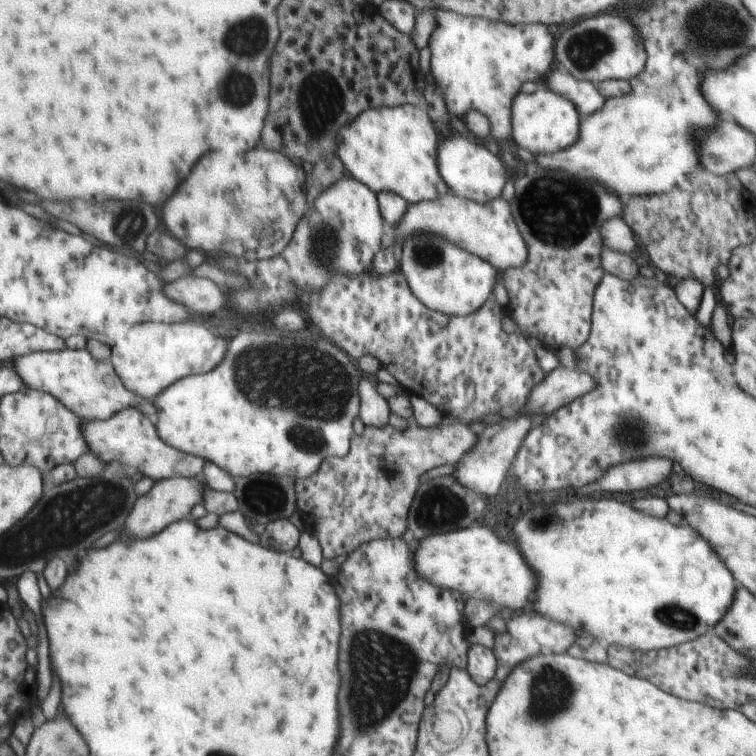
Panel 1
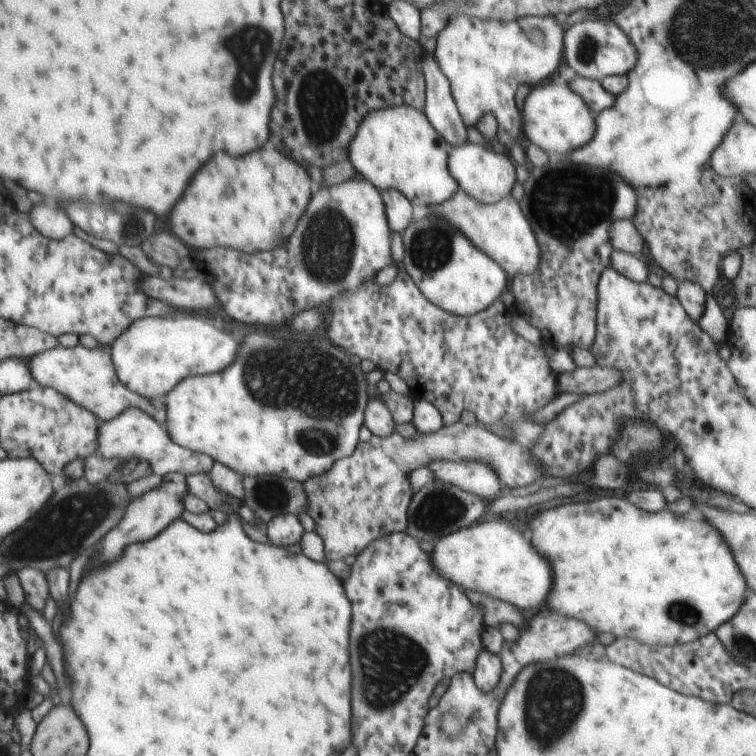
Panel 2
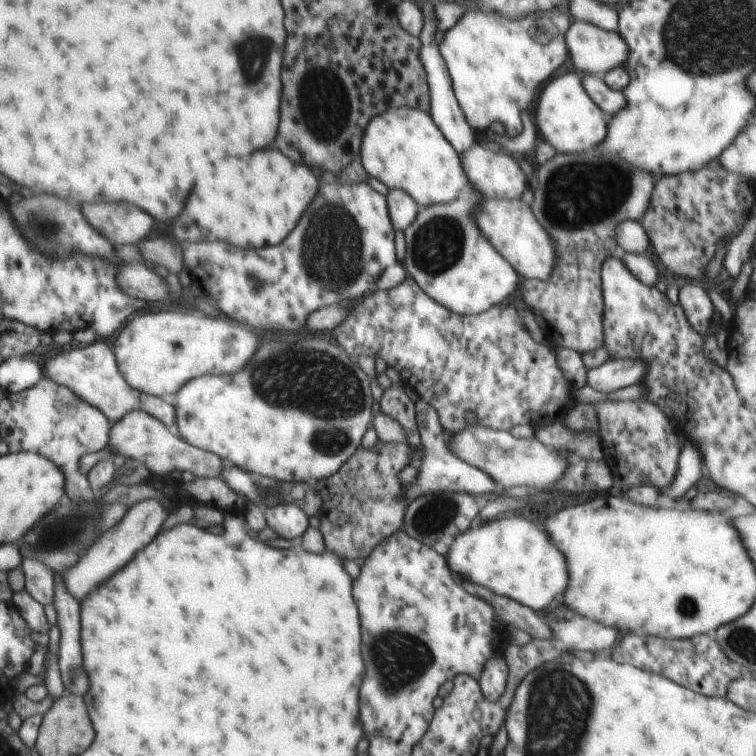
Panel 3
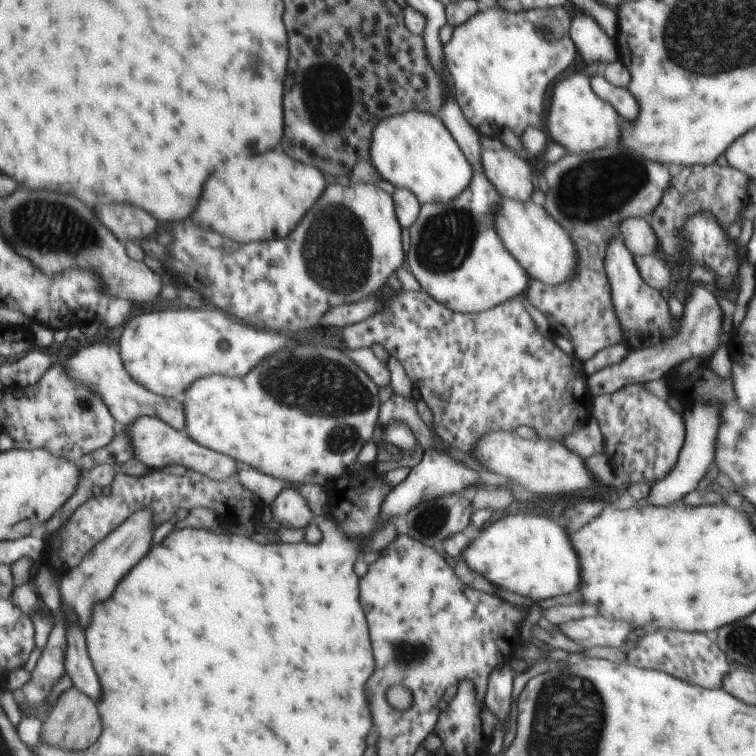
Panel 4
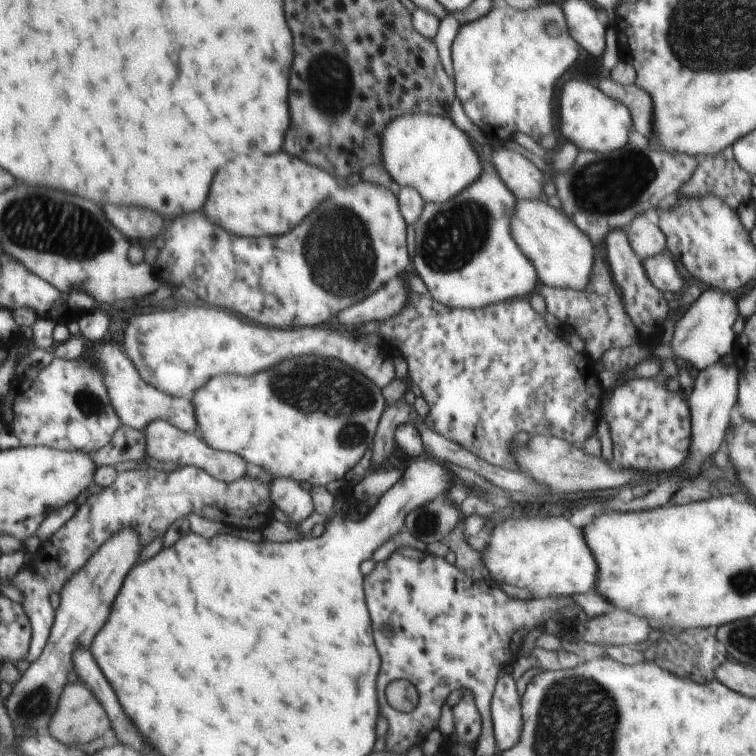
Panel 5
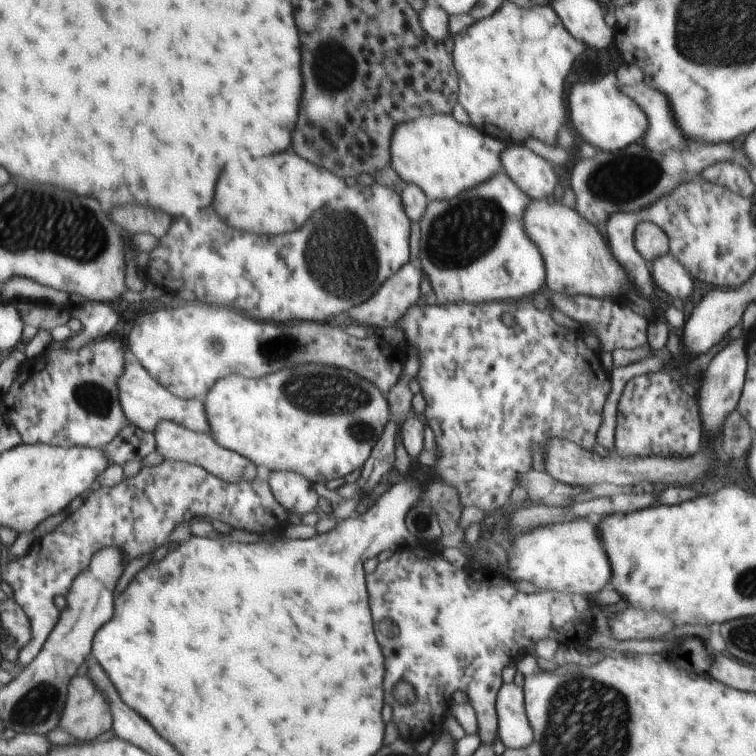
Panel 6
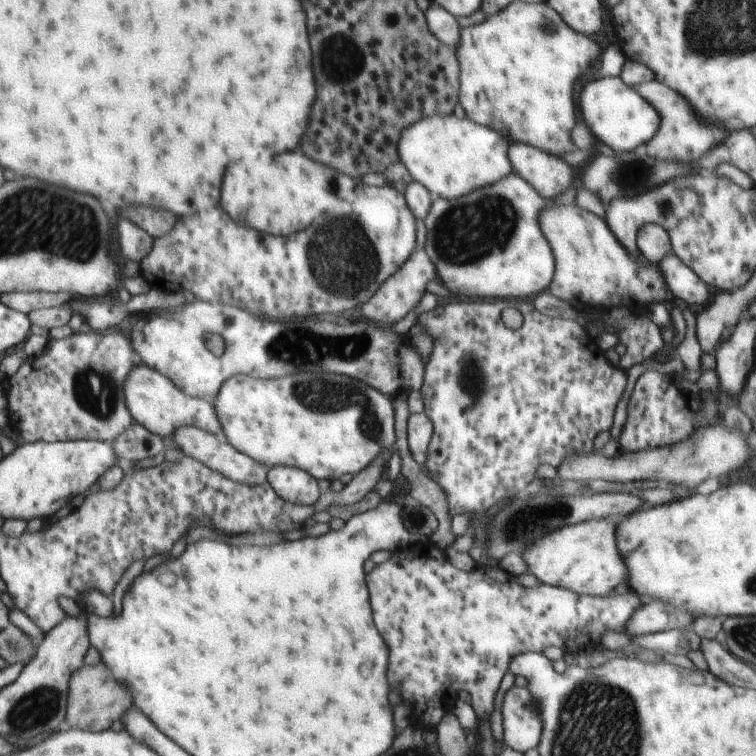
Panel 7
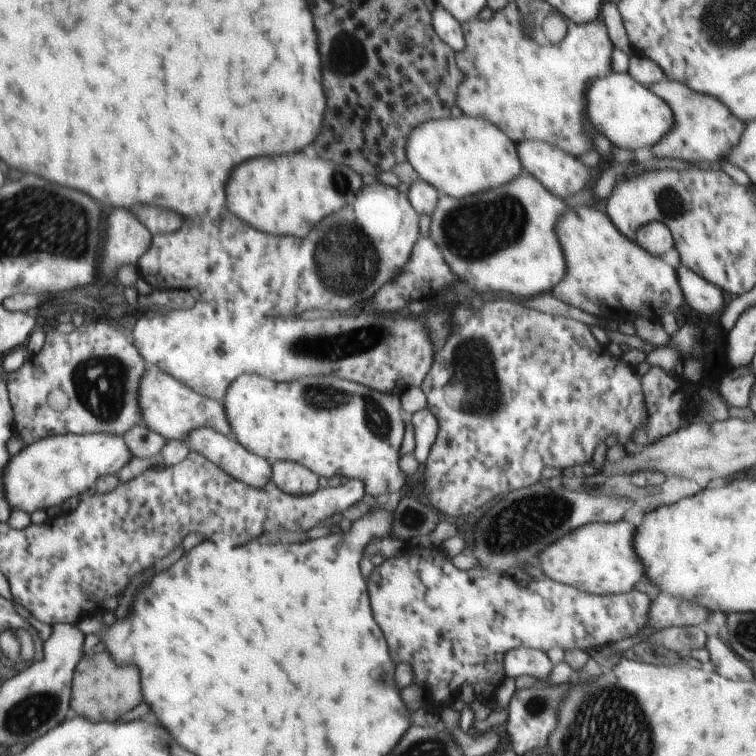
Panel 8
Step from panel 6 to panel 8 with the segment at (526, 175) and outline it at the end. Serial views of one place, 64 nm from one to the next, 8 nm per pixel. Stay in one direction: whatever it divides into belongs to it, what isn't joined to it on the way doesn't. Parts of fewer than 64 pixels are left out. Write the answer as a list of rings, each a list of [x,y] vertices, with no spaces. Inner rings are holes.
[[[520,142],[516,152],[522,162],[522,170],[532,174],[533,177],[536,176],[537,181],[548,186],[550,194],[555,194],[556,198],[566,198],[566,196],[578,194],[580,190],[587,188],[590,180],[592,181],[590,167],[584,166],[577,156],[568,154],[548,142]]]

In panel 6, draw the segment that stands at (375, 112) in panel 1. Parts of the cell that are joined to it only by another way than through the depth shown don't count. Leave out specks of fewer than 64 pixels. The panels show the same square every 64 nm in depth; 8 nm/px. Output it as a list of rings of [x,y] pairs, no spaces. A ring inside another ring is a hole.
[[[421,115],[412,122],[400,122],[400,126],[393,127],[392,138],[389,139],[389,165],[396,171],[402,183],[416,184],[429,199],[448,200],[501,172],[500,152],[505,148],[504,141],[484,134],[474,125],[461,124],[452,115]]]

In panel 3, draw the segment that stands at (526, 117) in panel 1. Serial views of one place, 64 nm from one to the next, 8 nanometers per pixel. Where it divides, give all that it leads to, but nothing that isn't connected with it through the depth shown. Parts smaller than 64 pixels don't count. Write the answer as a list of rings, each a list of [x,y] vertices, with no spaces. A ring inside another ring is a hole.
[[[568,72],[560,78],[554,78],[551,82],[546,84],[546,88],[542,90],[538,102],[536,102],[536,124],[540,128],[542,140],[546,140],[556,148],[558,153],[574,154],[586,153],[590,150],[596,149],[605,139],[608,133],[609,117],[598,107],[595,100],[586,93],[583,86],[583,76],[580,72]]]

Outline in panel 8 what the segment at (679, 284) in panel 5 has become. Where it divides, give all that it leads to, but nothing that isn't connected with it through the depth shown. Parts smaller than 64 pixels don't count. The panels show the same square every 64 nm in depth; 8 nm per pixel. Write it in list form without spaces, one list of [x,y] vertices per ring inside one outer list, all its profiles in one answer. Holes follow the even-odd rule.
[[[684,266],[678,268],[678,276],[680,276],[680,286],[684,288],[684,294],[686,294],[686,302],[698,314],[716,316],[724,310],[726,300],[720,288],[716,288],[714,284],[710,284],[708,280],[700,278],[698,274],[694,274]]]

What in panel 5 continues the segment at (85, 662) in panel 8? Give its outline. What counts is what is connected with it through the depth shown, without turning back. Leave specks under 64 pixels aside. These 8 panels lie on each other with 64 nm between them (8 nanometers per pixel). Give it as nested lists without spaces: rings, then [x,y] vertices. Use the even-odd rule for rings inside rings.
[[[72,682],[63,688],[56,712],[54,712],[46,732],[50,733],[52,738],[55,738],[65,747],[86,744],[104,736],[110,730],[110,717],[102,718],[102,716],[107,715],[103,707],[100,706],[98,699],[92,694],[91,689],[84,686],[83,682]]]

